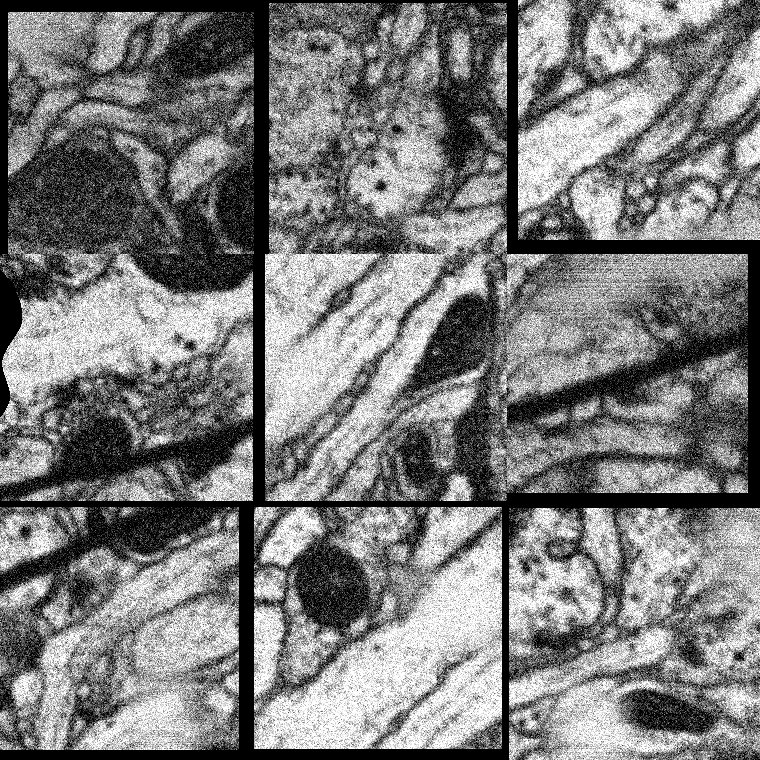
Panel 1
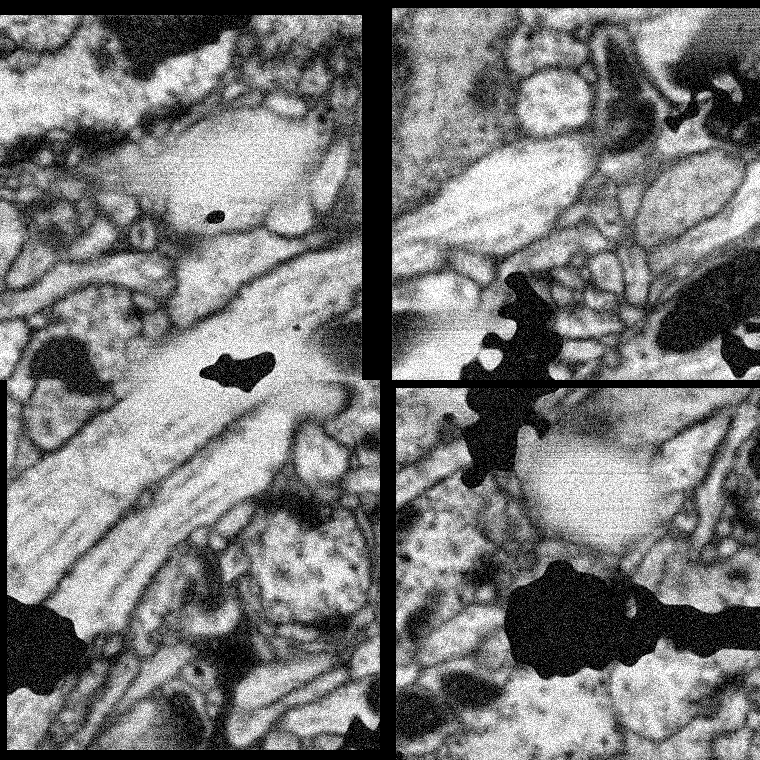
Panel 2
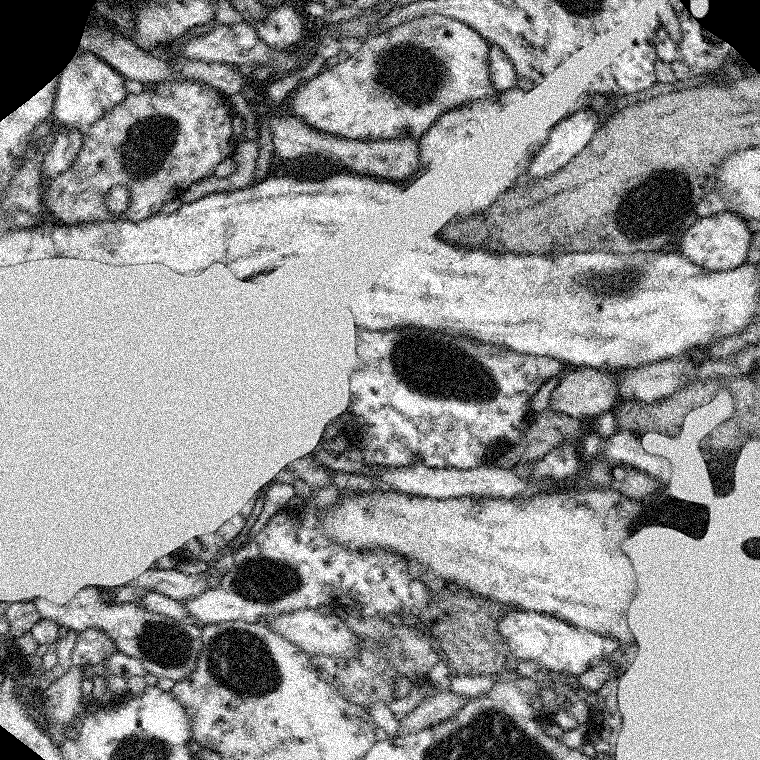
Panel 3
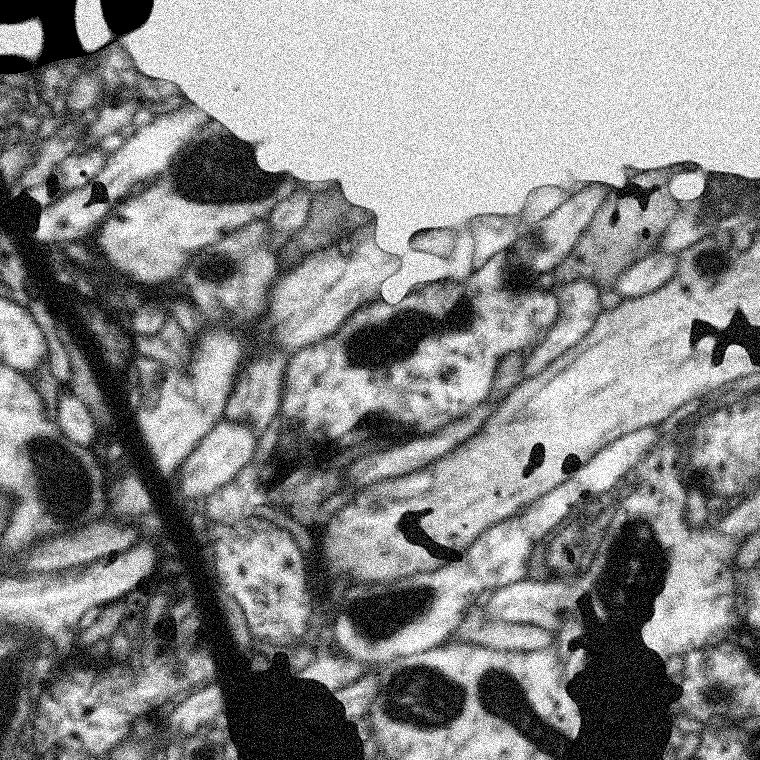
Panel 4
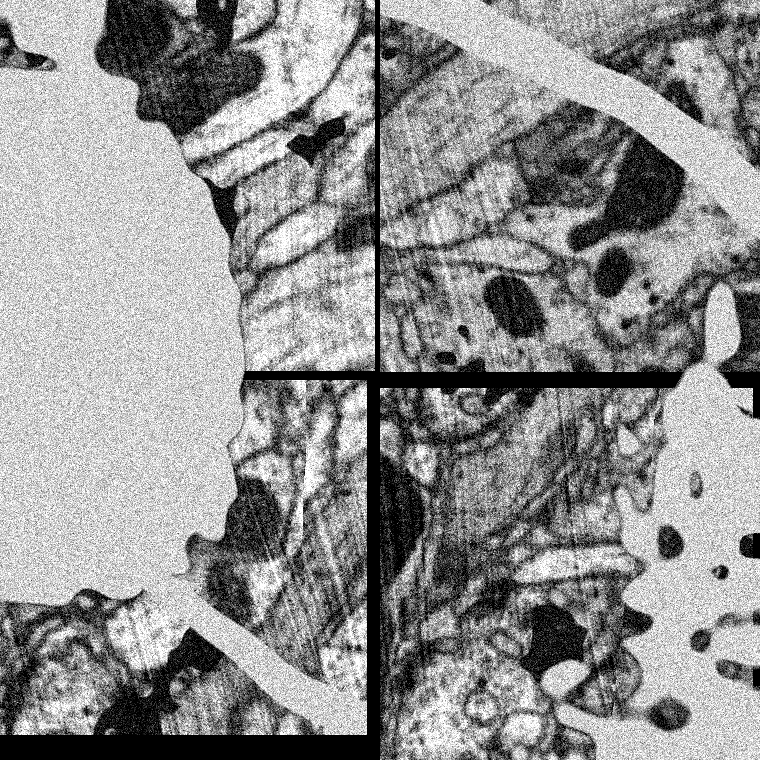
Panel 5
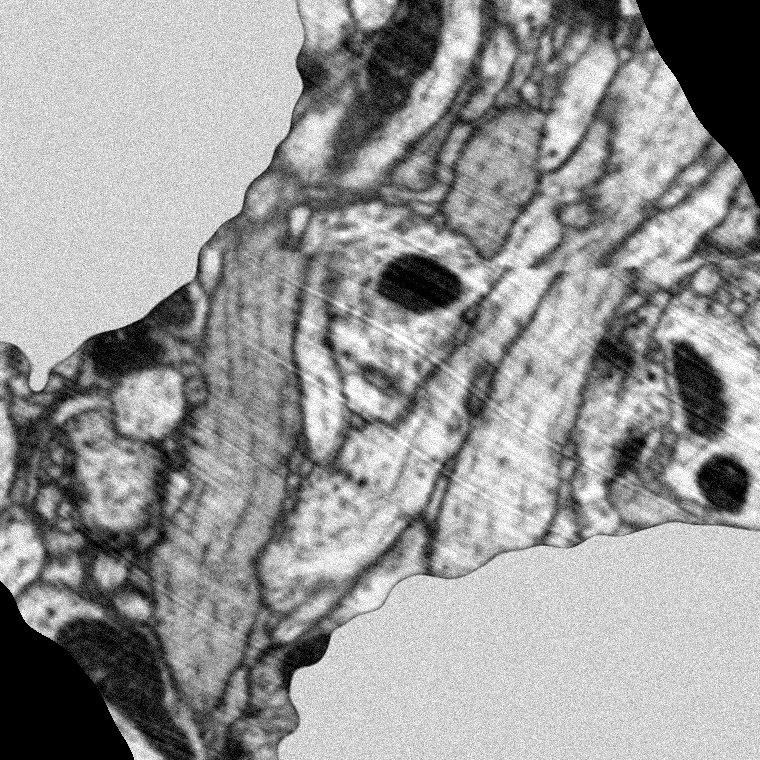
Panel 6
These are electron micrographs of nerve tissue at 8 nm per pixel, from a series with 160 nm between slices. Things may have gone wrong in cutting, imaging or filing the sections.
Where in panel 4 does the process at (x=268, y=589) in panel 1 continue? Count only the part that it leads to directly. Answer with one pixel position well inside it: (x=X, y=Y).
(x=78, y=423)

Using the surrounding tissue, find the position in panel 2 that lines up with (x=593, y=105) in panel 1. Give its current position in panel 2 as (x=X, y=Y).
(x=326, y=385)

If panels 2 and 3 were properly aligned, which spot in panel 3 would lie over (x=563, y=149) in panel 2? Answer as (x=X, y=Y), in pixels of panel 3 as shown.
(x=683, y=291)

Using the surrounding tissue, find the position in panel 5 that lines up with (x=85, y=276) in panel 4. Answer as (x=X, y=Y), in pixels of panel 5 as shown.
(x=113, y=639)

